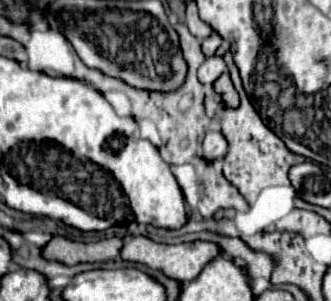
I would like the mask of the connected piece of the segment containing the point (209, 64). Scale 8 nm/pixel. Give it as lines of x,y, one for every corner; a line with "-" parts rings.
208,57
200,69
198,69
198,81
200,83
214,83
222,73
226,71
226,63
222,57

